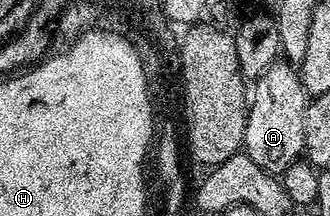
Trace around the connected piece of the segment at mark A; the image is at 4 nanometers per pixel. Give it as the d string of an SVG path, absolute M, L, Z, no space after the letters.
M278 61L272 63L251 87L251 98L249 99L249 120L245 130L244 154L255 161L264 171L270 171L271 174L280 176L282 172L288 170L293 163L302 158L305 150L305 138L303 137L303 117L309 108L310 96L305 94L301 84L301 76L298 68L288 61Z

